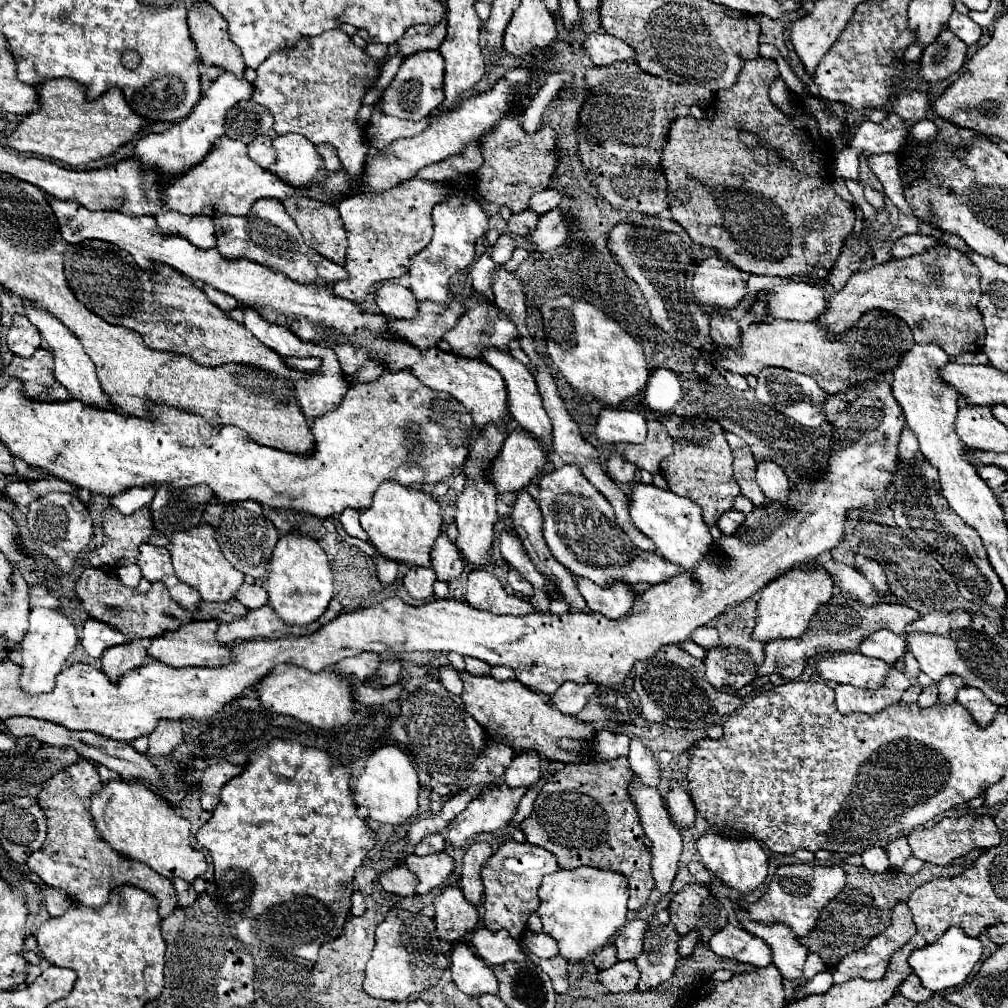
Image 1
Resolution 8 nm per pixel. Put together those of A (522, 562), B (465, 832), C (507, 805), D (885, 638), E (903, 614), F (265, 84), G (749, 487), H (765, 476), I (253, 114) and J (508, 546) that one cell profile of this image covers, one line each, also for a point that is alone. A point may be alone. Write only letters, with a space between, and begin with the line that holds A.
A J
B C
D
E
F
G
H
I

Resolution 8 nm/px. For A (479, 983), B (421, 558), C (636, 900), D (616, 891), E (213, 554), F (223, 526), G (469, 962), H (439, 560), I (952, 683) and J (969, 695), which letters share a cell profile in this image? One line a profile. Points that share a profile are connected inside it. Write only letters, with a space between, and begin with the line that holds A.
A G
B
C
D
E
F
H
I
J

